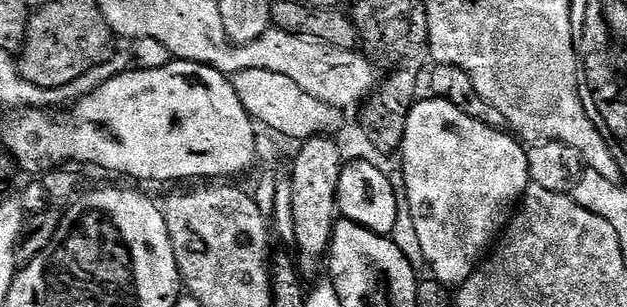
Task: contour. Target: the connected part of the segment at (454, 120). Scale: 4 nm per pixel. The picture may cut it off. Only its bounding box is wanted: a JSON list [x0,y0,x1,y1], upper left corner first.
[402,96,531,288]

